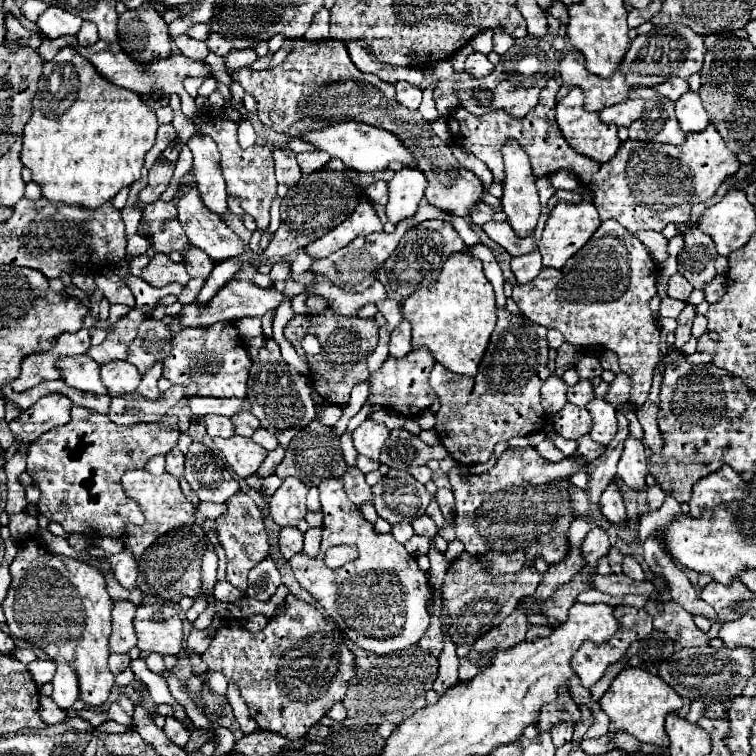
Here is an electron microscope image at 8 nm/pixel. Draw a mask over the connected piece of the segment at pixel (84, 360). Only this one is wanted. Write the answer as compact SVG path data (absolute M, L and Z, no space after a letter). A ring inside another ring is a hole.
M74 355L74 357L60 357L56 367L62 371L62 379L66 385L76 387L84 393L98 393L110 395L100 381L100 365L92 361L88 355Z

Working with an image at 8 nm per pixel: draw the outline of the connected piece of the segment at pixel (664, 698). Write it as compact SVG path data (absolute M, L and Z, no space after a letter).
M628 667L618 673L618 677L612 681L610 689L600 699L600 707L610 717L610 731L628 731L642 743L654 743L654 745L668 745L668 735L664 731L664 717L670 711L678 711L682 707L682 697L670 687L660 681L660 677L640 669L640 667Z

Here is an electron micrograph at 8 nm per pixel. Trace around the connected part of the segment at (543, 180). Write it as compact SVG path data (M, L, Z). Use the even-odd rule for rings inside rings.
M540 177L540 179L536 181L536 187L538 187L538 191L540 191L540 197L542 197L542 213L548 213L548 199L552 197L552 191L554 191L554 187L550 185L548 177Z

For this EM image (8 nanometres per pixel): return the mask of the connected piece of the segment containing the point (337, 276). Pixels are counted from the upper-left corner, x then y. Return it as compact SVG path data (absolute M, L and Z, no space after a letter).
M424 205L424 207L420 207L420 209L414 213L414 217L408 217L408 219L400 221L400 223L396 225L394 233L374 233L374 235L368 235L368 237L356 237L356 241L352 241L352 245L346 245L344 249L338 249L338 251L332 253L330 257L318 259L318 261L310 267L310 271L328 275L328 279L330 279L332 283L336 283L338 287L342 287L342 289L346 289L346 291L362 291L362 289L366 289L366 287L372 285L372 281L376 279L376 271L380 269L380 265L396 251L398 241L400 241L400 237L404 235L404 231L408 231L410 227L414 227L414 225L426 221L426 219L444 219L444 221L450 221L452 225L456 225L456 231L460 233L460 237L464 239L464 243L466 243L468 247L472 247L472 245L478 243L478 235L474 233L474 229L470 227L470 223L468 223L466 219L454 217L454 215L446 213L446 211L440 211L440 209L432 207L432 205Z

